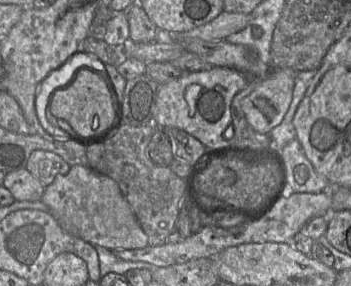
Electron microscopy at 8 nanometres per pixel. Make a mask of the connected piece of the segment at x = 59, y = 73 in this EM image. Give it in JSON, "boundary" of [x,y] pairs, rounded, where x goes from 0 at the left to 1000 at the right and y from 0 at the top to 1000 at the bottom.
{"boundary":[[[225,175],[171,234],[140,255],[111,301],[100,339],[103,399],[114,441],[145,476],[174,465],[174,455],[162,441],[148,437],[131,413],[142,343],[168,308],[199,290],[236,238],[265,238],[305,252],[299,224],[271,192]]]}

